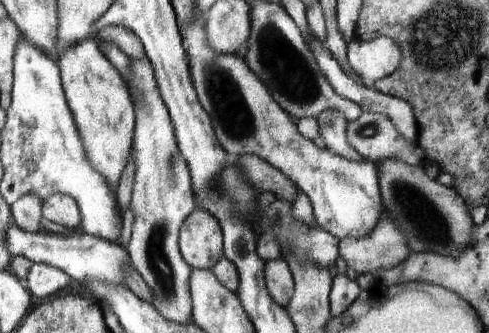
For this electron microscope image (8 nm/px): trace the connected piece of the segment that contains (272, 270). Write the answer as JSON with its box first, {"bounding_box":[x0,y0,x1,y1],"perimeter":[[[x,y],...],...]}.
{"bounding_box":[263,259,295,308],"perimeter":[[[285,259],[265,261],[263,276],[265,276],[265,286],[267,286],[267,292],[271,294],[271,298],[279,306],[285,308],[289,304],[295,288],[291,270]]]}

